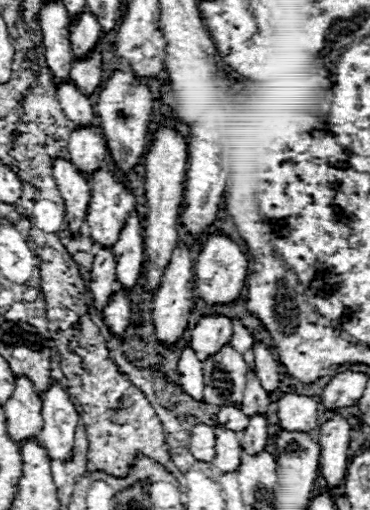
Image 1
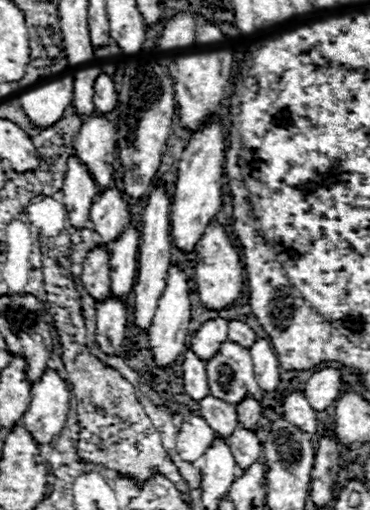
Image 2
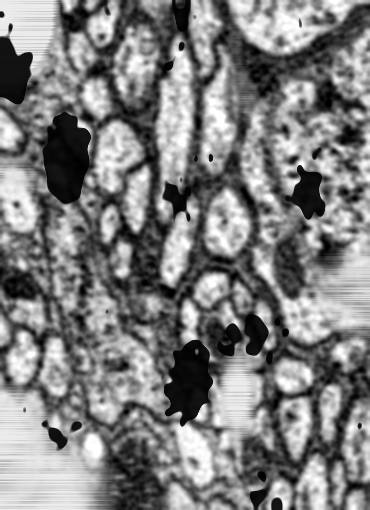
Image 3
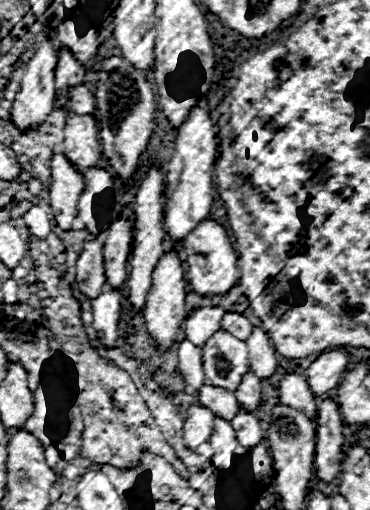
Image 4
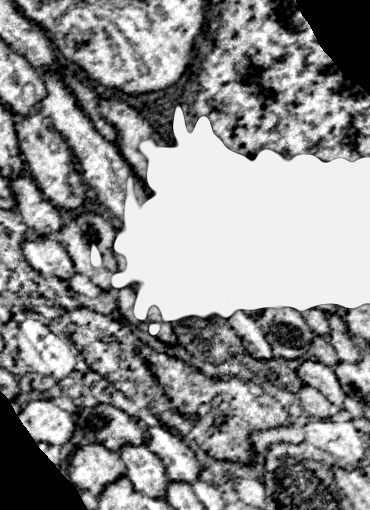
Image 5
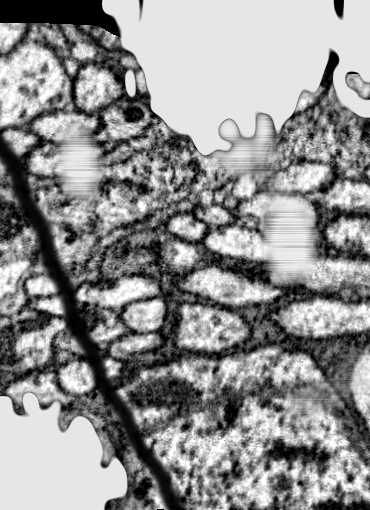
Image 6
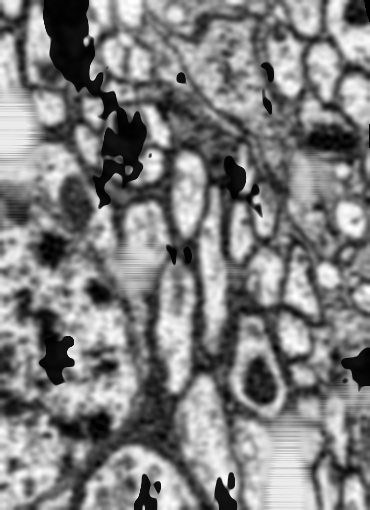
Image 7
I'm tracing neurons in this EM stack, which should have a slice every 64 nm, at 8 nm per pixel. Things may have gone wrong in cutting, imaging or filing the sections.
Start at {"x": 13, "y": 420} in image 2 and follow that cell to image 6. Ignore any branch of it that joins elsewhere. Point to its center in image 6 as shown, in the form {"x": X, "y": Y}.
{"x": 59, "y": 127}

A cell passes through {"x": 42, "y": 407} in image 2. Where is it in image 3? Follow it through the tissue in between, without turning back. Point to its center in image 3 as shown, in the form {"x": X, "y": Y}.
{"x": 55, "y": 375}

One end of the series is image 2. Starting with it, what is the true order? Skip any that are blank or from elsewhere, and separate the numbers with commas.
2, 4, 7, 1, 3, 5, 6

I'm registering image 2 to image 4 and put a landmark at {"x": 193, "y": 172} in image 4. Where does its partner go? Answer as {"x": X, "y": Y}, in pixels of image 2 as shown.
{"x": 204, "y": 159}

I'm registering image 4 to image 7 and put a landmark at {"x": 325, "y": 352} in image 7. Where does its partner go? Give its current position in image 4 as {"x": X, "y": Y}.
{"x": 48, "y": 108}

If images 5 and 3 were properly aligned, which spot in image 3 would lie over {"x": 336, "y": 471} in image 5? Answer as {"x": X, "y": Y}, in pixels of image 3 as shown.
{"x": 171, "y": 467}

